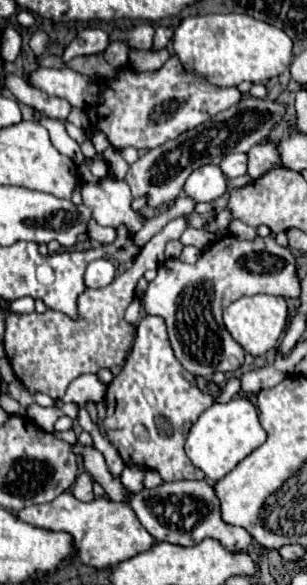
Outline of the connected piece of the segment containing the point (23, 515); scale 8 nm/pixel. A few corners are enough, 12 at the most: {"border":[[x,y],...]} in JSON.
{"border":[[64,492],[22,508],[36,528],[68,532],[72,562],[108,568],[154,538],[126,500]]}

